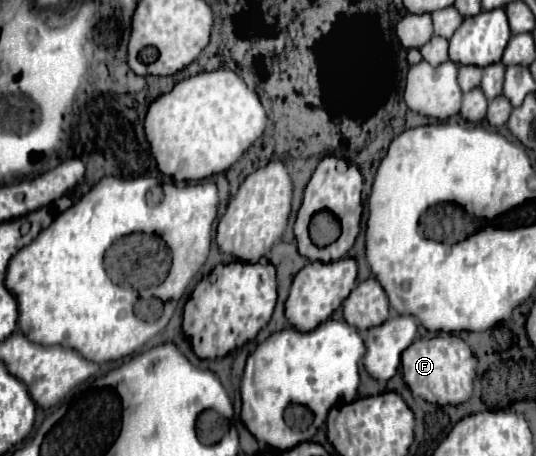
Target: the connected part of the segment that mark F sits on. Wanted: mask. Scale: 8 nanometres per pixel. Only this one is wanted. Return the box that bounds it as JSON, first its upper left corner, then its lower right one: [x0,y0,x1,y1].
[402,335,476,405]

